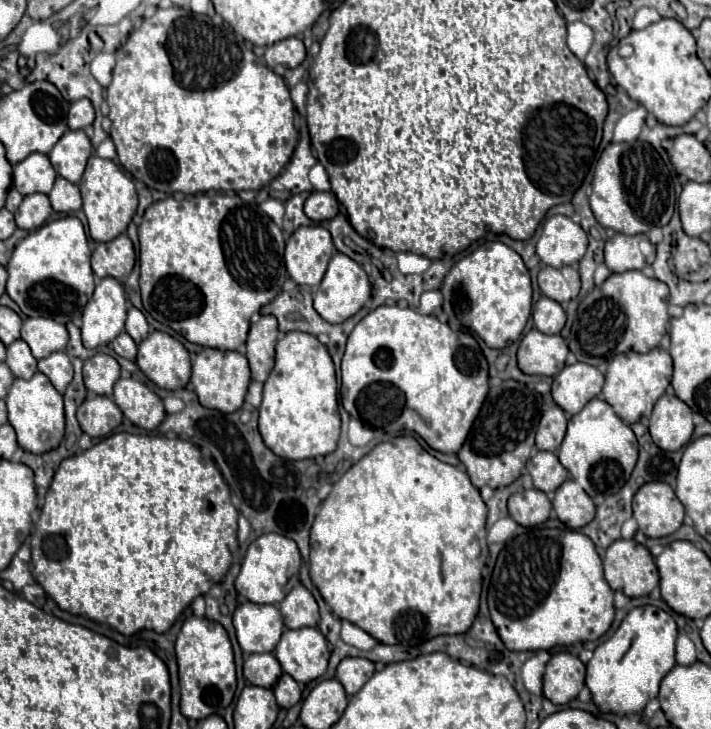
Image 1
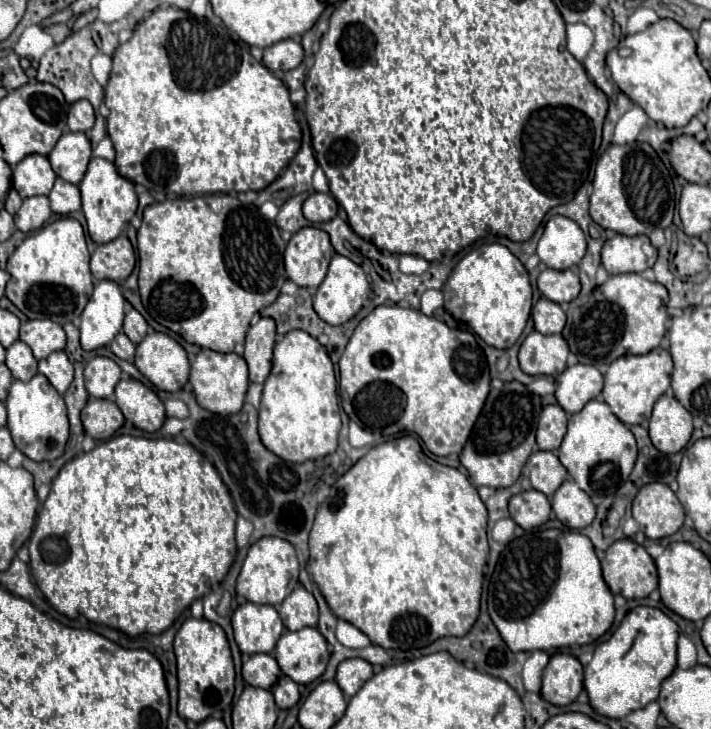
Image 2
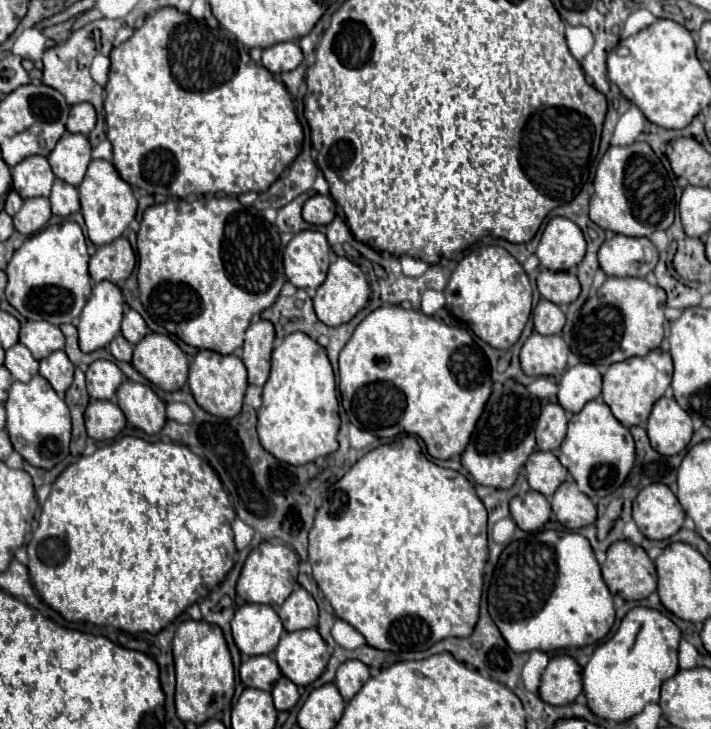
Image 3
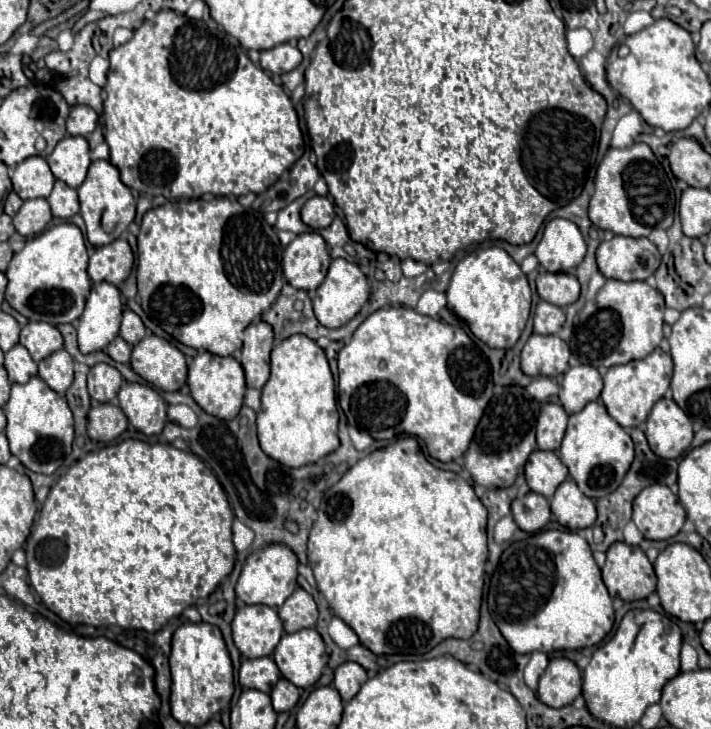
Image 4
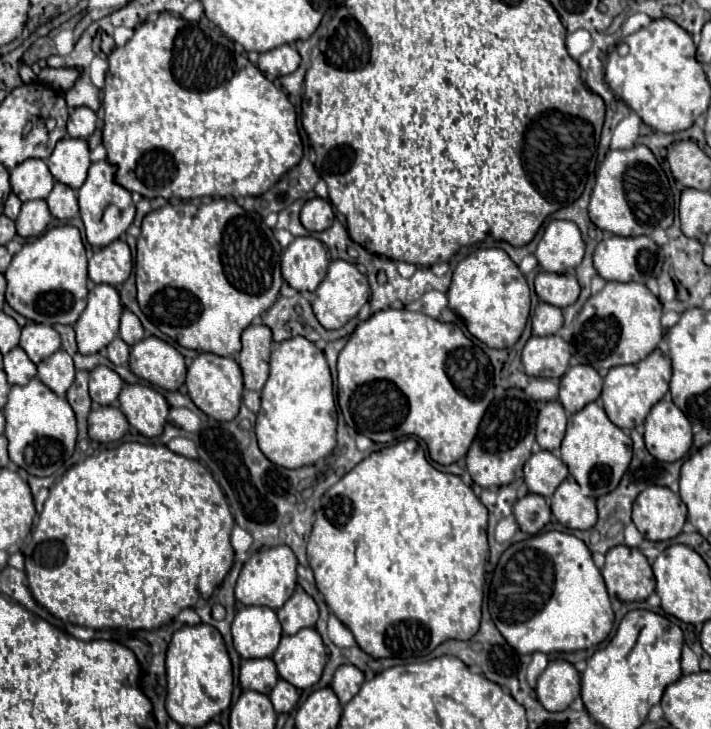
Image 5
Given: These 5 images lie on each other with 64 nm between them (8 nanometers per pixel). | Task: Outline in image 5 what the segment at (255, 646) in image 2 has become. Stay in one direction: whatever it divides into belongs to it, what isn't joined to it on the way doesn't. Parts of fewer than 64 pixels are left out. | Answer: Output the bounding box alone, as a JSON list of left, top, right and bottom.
[232,606,282,658]

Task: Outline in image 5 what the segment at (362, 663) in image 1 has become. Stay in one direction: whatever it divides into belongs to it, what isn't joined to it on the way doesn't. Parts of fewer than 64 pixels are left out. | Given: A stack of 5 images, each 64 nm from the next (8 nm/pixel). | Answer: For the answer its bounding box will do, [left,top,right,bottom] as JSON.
[330,664,364,706]

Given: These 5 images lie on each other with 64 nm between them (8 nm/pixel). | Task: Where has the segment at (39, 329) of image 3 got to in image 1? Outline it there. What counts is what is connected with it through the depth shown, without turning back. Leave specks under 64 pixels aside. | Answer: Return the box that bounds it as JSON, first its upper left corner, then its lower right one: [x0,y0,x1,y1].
[22,318,68,360]

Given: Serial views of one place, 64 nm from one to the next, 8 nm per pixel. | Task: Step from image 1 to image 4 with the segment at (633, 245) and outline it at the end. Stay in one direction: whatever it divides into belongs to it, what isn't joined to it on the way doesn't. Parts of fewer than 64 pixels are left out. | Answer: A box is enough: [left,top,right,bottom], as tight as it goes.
[596,236,660,280]

